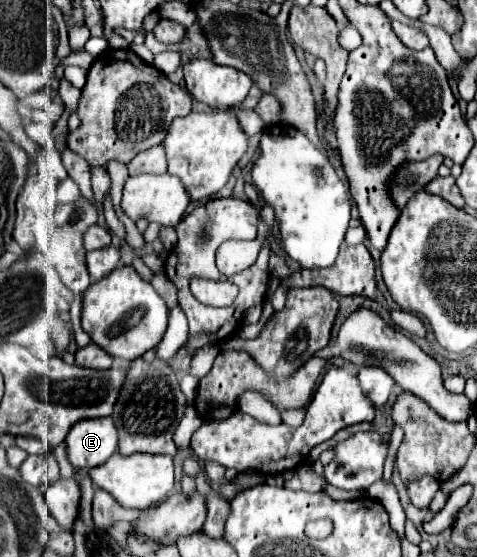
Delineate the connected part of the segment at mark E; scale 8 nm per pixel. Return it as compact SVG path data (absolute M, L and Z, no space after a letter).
M112 418L80 420L66 436L68 460L74 468L94 468L104 464L118 450L118 432Z

